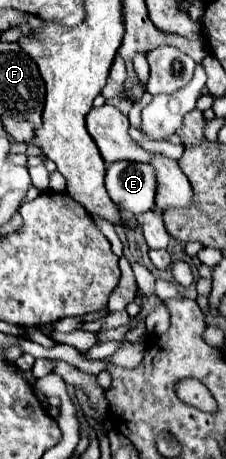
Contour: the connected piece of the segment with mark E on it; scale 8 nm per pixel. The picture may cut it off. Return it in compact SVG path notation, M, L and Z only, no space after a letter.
M114 162L106 170L106 190L112 202L134 216L152 210L156 178L150 164Z

